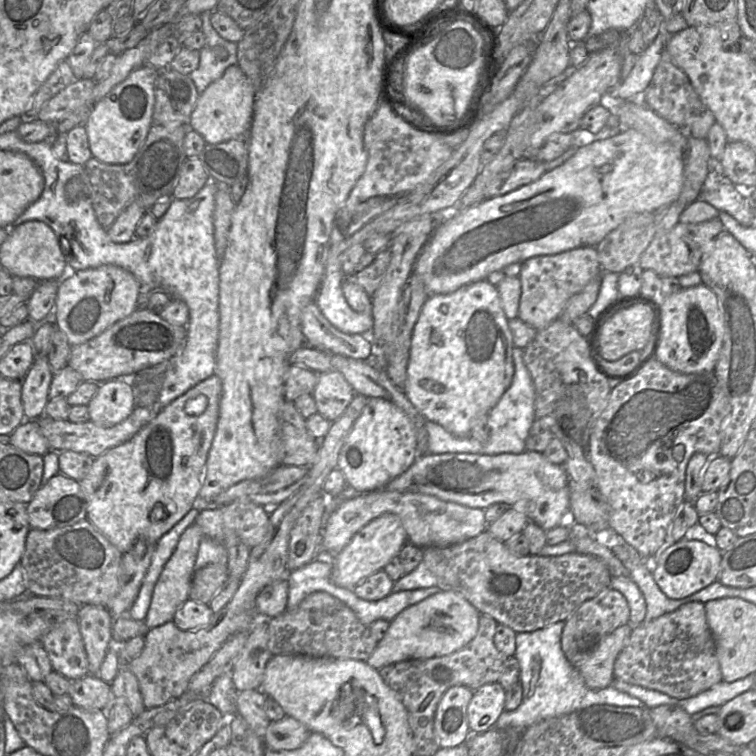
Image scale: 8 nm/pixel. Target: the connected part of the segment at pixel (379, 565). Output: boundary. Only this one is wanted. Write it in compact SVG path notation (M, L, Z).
M392 513L382 514L362 527L331 560L332 581L341 587L354 588L368 576L383 570L407 542L407 533L400 517Z

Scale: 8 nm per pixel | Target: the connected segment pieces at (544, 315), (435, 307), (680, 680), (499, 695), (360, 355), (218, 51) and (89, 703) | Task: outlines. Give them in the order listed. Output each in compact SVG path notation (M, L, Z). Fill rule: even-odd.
M583 246L557 254L541 255L521 264L521 297L518 318L535 330L543 330L559 318L569 299L602 274L596 247Z
M480 280L451 293L429 294L412 331L403 391L425 420L436 422L457 437L470 436L474 420L488 415L512 382L513 347L497 286Z
M691 602L674 612L633 627L614 663L614 678L683 700L694 697L723 680L715 642L707 623L705 603Z
M488 683L473 691L467 708L470 733L482 733L493 728L505 710L506 690L498 683Z
M315 301L305 306L301 314L301 331L307 345L328 353L360 360L370 360L375 343L370 335L348 334L333 326Z
M212 11L200 14L201 31L206 43L199 50L198 67L189 74L199 94L224 74L225 70L237 64L237 44L223 39L213 28L210 17Z
M85 675L82 678L71 680L67 693L73 705L85 710L105 710L113 701L110 683L97 675Z

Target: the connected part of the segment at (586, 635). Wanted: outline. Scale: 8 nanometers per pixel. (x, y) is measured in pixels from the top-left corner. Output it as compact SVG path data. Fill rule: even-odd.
M610 587L602 590L596 597L582 603L566 620L561 636L561 647L566 659L570 661L579 651L590 649L619 626L629 623L629 620L630 608L625 596Z

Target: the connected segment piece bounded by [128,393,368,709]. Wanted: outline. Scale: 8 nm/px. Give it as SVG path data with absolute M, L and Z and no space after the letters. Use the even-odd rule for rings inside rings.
M355 393L344 413L331 422L330 428L320 440L315 460L308 467L303 484L288 498L268 509L269 525L263 541L250 549L247 569L232 599L210 622L201 628L184 631L173 621L148 629L142 652L128 662L136 676L143 704L146 709L162 706L183 695L192 677L214 656L224 642L243 628L247 613L254 611L258 593L268 584L284 578L287 572L287 553L290 532L305 507L322 492L322 485L329 472L338 467L338 457L345 438L367 404L368 397Z

